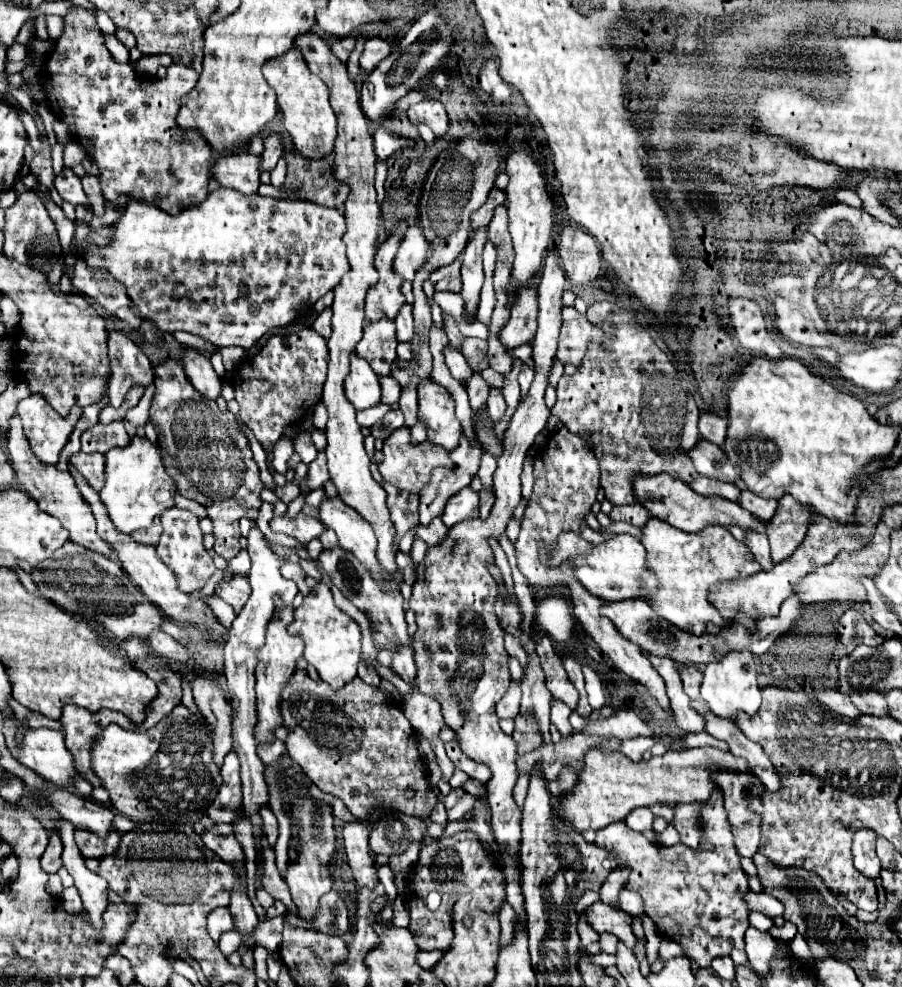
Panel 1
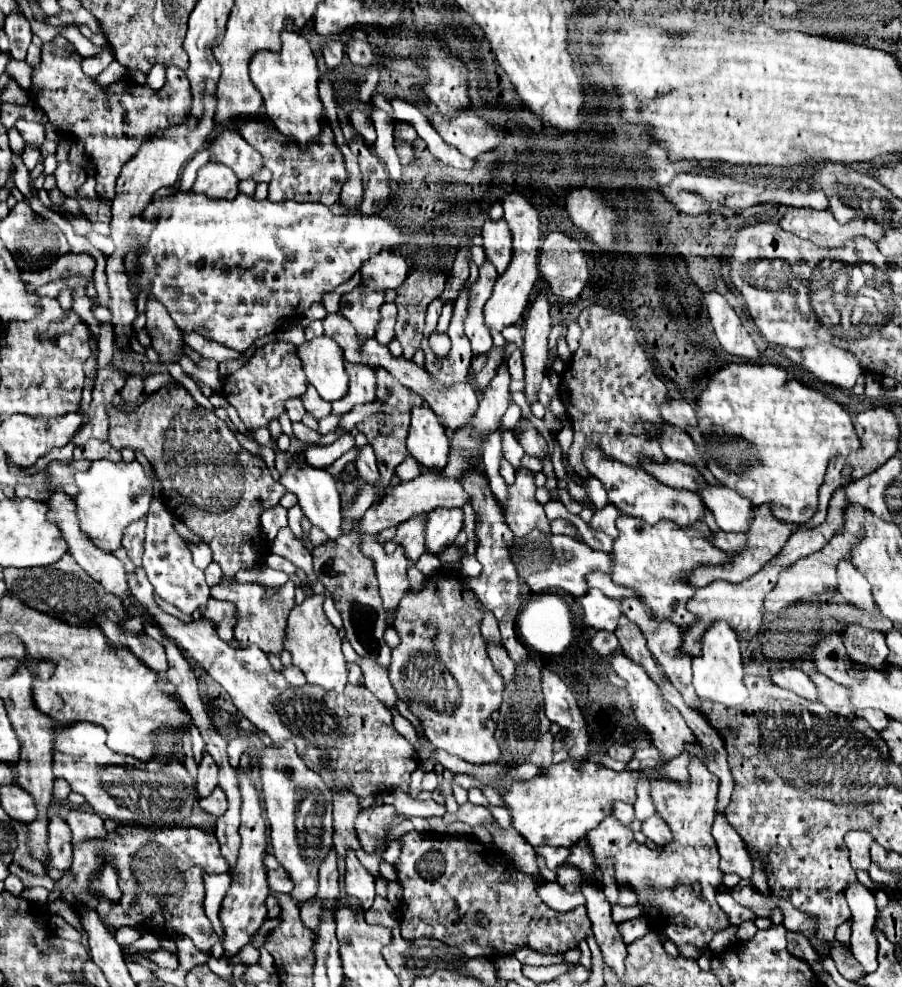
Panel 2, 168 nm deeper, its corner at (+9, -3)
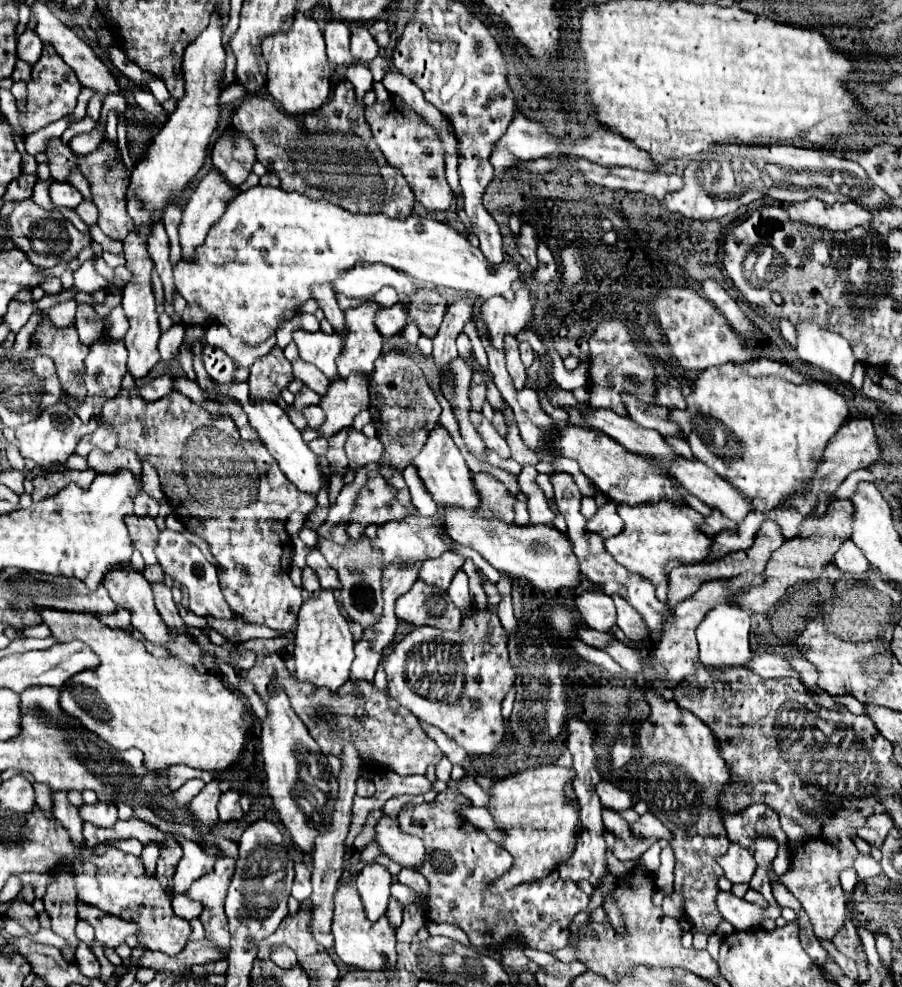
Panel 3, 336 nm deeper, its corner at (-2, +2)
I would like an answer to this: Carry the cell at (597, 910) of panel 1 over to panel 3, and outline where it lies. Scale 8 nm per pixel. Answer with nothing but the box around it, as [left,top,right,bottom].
[397,788,589,954]

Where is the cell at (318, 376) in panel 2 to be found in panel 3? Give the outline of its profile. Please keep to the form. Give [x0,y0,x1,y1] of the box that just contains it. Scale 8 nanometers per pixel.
[293,330,343,380]

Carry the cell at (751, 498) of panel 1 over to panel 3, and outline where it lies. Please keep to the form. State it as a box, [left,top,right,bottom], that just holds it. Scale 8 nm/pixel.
[663,458,751,524]

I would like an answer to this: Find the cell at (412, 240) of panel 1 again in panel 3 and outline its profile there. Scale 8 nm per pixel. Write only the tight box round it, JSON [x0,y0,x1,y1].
[333,264,415,306]

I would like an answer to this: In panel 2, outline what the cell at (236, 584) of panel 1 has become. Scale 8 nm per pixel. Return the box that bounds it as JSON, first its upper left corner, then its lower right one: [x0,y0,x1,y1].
[200,599,236,643]

